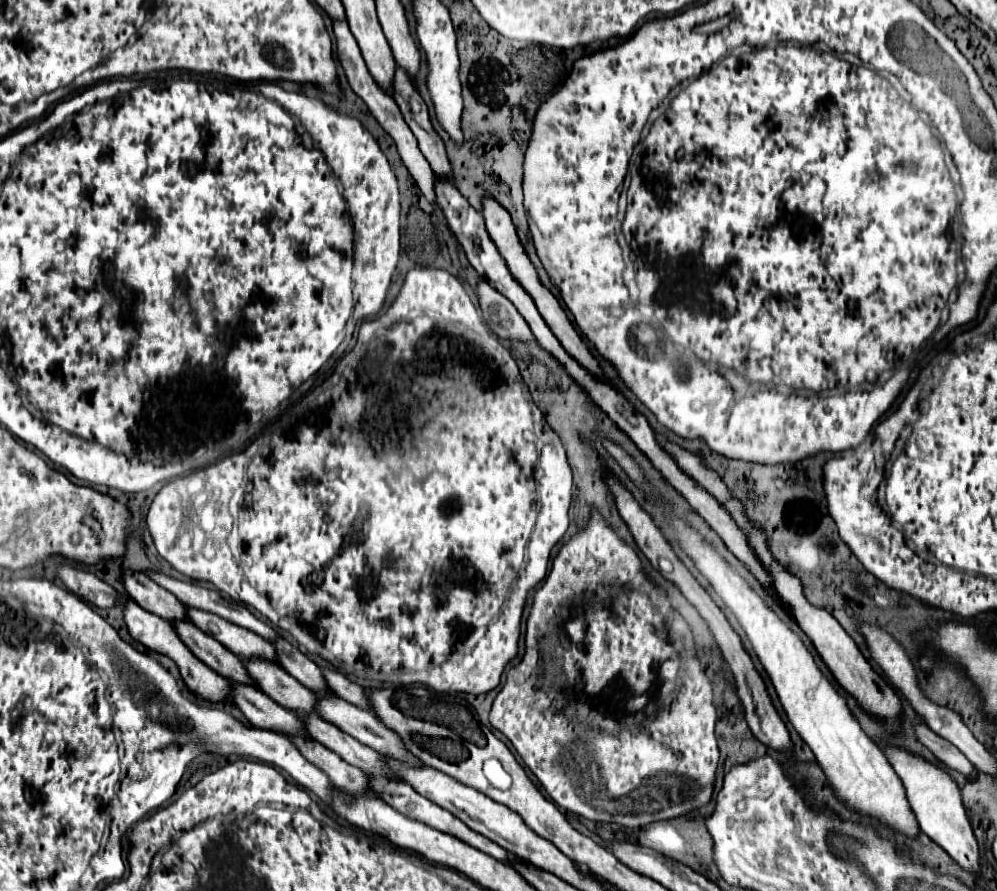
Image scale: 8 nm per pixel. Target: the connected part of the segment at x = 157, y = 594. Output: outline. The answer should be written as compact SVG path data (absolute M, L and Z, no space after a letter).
M125 572L123 574L125 588L131 594L131 598L145 610L161 616L167 622L185 622L189 620L187 616L187 606L169 590L161 588L155 584L149 576L141 572Z

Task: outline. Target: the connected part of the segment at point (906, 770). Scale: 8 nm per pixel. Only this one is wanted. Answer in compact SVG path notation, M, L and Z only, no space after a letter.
M883 748L885 756L889 758L891 766L895 768L897 776L903 780L903 786L907 790L907 798L909 804L919 820L921 830L933 840L937 842L943 850L949 852L949 856L967 872L971 874L979 874L981 872L981 854L979 854L979 844L973 836L967 812L961 804L961 794L957 784L953 782L953 778L939 770L937 766L933 766L931 762L927 762L925 758L907 754L905 750L899 748Z

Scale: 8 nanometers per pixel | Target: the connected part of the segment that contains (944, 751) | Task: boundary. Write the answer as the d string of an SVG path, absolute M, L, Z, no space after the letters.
M925 724L915 726L915 732L919 736L919 740L935 754L937 760L941 760L947 768L953 768L957 772L961 772L965 778L973 778L977 774L975 766L965 758L965 754L961 750L957 750L951 742L947 742L945 738L937 736L935 732L931 732L931 728L927 728Z

